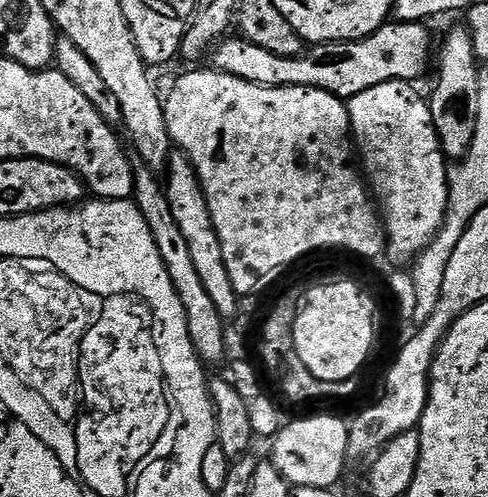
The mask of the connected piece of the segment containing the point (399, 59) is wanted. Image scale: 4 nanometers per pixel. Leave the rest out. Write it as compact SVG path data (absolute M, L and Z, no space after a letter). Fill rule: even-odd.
M386 23L380 29L376 29L370 37L360 37L358 41L317 43L312 46L313 53L305 51L300 57L271 55L271 51L263 51L263 47L255 47L255 43L250 41L225 39L216 46L217 62L215 65L220 72L247 79L252 85L315 87L336 97L348 99L359 95L359 91L368 91L370 87L379 87L379 83L387 83L388 81L413 83L416 82L416 77L423 76L425 68L429 65L429 33L425 28L426 26L421 23Z

